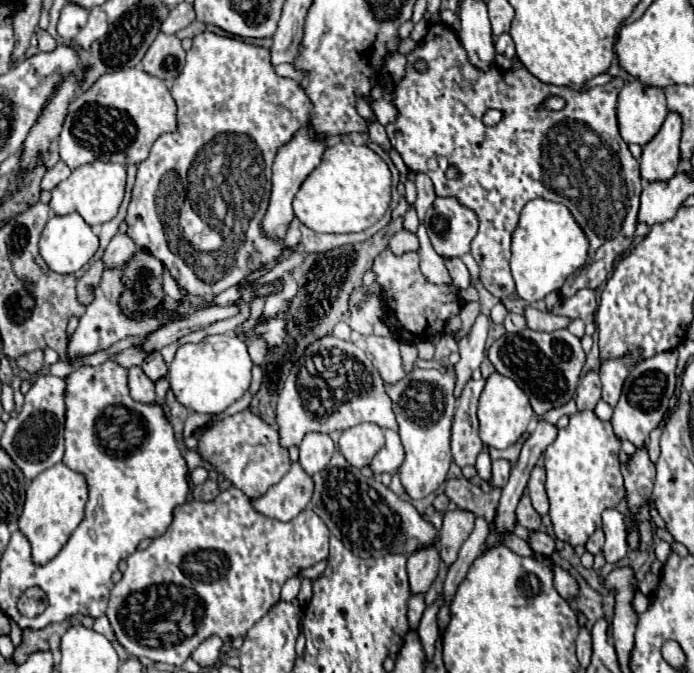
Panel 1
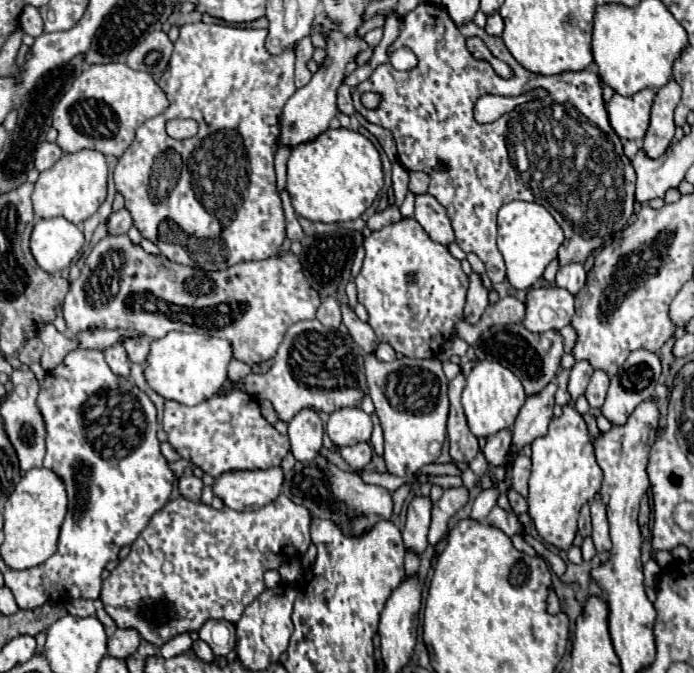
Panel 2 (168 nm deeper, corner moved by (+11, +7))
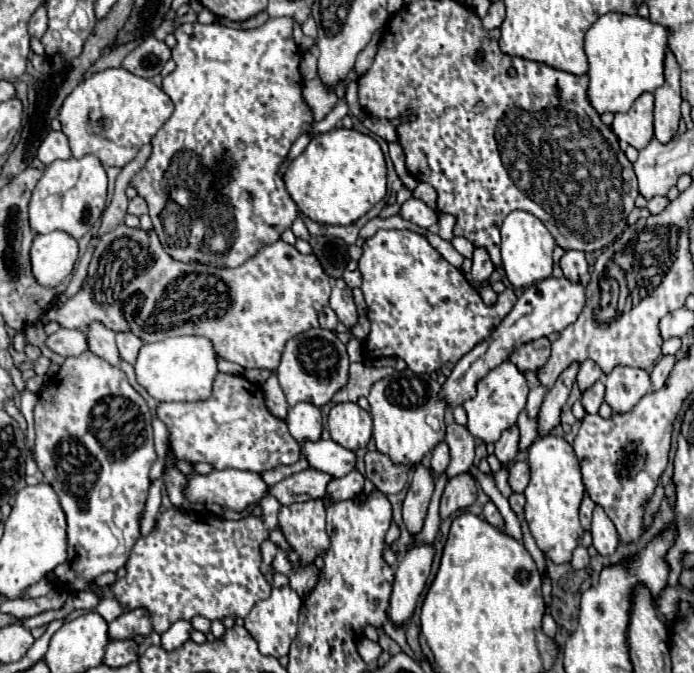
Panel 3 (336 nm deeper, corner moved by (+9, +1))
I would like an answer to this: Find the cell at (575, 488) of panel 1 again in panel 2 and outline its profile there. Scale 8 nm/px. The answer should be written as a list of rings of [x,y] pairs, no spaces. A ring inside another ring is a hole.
[[[565,405],[563,415],[555,417],[545,437],[531,443],[533,473],[529,479],[527,513],[541,539],[557,549],[569,549],[577,535],[579,509],[589,503],[601,489],[603,471],[599,469],[583,417],[577,409]]]

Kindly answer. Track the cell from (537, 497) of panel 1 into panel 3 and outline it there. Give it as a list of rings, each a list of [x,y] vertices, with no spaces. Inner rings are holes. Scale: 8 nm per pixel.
[[[517,461],[511,465],[509,469],[509,485],[515,493],[523,493],[529,485],[529,479],[531,479],[531,471],[529,471],[529,465],[525,461]]]

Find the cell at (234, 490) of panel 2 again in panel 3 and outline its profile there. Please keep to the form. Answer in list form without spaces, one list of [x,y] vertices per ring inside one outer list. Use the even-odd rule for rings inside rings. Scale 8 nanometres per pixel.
[[[213,469],[209,475],[187,475],[187,479],[189,501],[217,503],[237,513],[247,511],[249,505],[257,505],[271,489],[259,473],[239,469]]]

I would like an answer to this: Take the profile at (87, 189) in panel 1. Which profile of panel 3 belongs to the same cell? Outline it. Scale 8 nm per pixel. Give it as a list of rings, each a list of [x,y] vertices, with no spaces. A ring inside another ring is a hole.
[[[85,155],[81,159],[65,159],[51,163],[43,177],[39,179],[31,203],[29,203],[29,223],[37,233],[51,233],[61,229],[75,239],[81,239],[101,217],[107,197],[107,173],[103,163],[95,155]]]

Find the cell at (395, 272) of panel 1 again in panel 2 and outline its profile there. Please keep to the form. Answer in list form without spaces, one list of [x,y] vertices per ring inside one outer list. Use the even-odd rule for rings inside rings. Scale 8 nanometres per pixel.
[[[401,219],[389,223],[379,231],[373,231],[365,239],[365,259],[361,273],[355,277],[359,303],[369,311],[369,325],[377,335],[379,343],[389,343],[397,353],[405,357],[431,359],[441,353],[441,347],[447,339],[453,337],[455,323],[463,321],[463,305],[467,293],[467,275],[461,269],[461,263],[449,253],[449,249],[425,233],[425,229],[415,219]]]

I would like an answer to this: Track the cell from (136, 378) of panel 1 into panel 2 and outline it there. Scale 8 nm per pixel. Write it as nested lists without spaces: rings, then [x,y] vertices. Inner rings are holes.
[[[115,343],[107,349],[103,349],[103,355],[105,355],[105,361],[113,373],[117,373],[121,377],[129,375],[129,359],[127,359],[127,353],[121,343]]]

